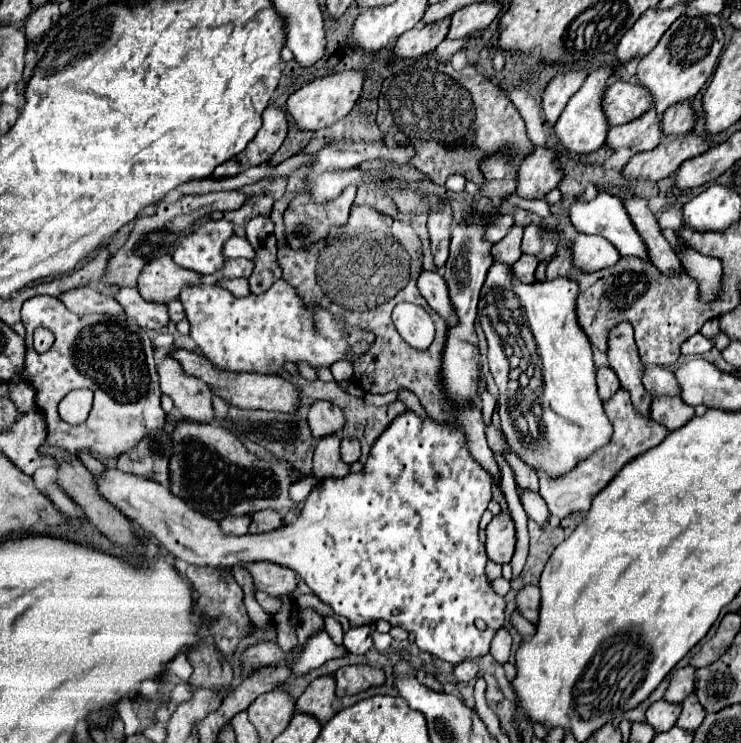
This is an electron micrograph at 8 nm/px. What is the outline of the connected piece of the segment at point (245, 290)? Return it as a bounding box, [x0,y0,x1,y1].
[221,278,249,296]

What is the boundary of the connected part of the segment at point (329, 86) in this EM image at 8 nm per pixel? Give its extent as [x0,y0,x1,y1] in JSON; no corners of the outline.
[287,70,365,132]

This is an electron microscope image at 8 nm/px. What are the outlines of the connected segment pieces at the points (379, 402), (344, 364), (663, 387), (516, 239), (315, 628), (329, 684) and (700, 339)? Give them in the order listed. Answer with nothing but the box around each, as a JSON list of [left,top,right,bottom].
[[363,392,398,407],[330,360,353,382],[643,366,679,396],[491,226,523,264],[297,610,325,646],[297,676,337,724],[681,334,713,356]]

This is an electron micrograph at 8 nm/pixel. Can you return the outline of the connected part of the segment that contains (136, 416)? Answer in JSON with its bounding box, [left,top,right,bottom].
[21,296,165,456]

